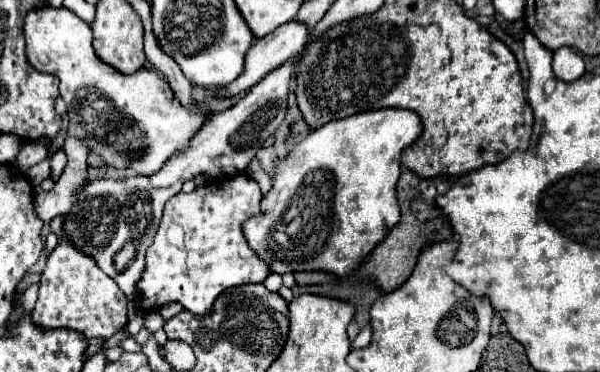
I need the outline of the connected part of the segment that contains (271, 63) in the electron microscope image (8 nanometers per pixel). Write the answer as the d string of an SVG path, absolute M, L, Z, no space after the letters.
M290 20L278 28L278 32L272 32L270 36L260 38L250 48L250 54L246 56L246 68L234 84L228 84L226 88L218 88L218 96L234 96L240 92L246 92L246 88L252 88L266 72L272 72L278 68L278 64L284 64L288 58L298 56L302 52L304 42L308 40L308 24L300 20Z

